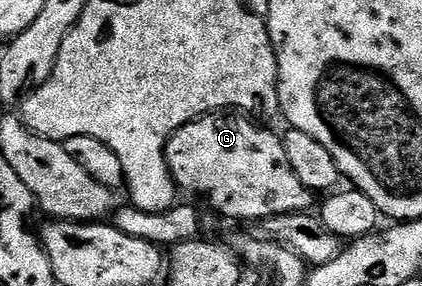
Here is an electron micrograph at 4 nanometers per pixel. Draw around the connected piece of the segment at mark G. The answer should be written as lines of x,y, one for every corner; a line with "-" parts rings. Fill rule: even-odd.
218,111
204,113
202,117
179,127
179,131
170,135
169,142
165,145
169,174
173,176
178,190
185,192
186,189
189,193
206,197
215,212
222,213
233,221
260,223
271,217
312,210
315,194
313,190
303,187
303,183
299,183
299,175
291,171
291,159
287,159
282,134
272,133
261,125
264,124
241,111

